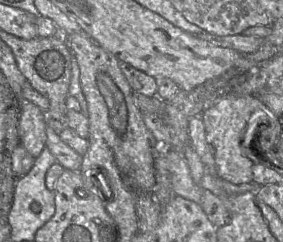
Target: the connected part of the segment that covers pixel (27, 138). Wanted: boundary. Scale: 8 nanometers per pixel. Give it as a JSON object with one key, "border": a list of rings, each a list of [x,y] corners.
{"border":[[[23,101],[18,120],[19,145],[35,159],[46,143],[46,113],[31,102]]]}

